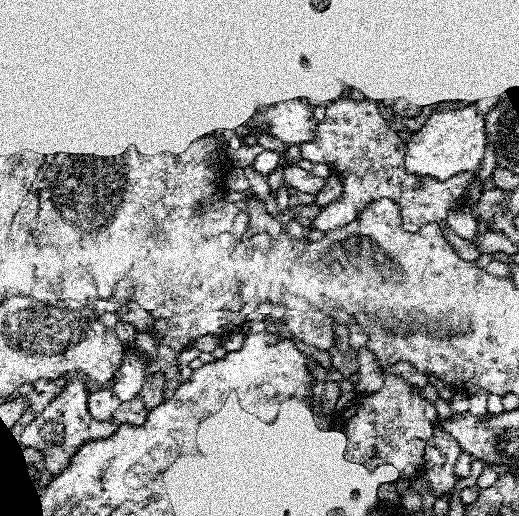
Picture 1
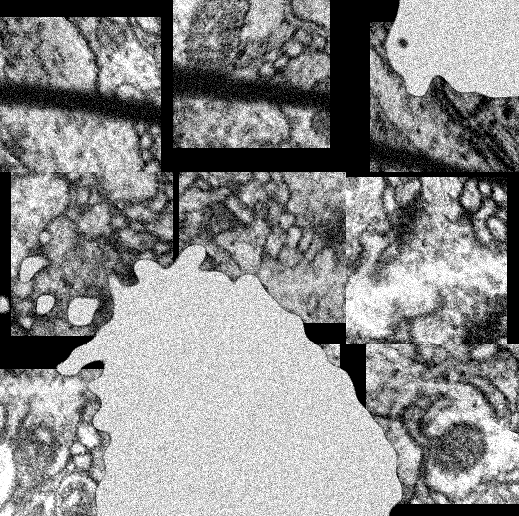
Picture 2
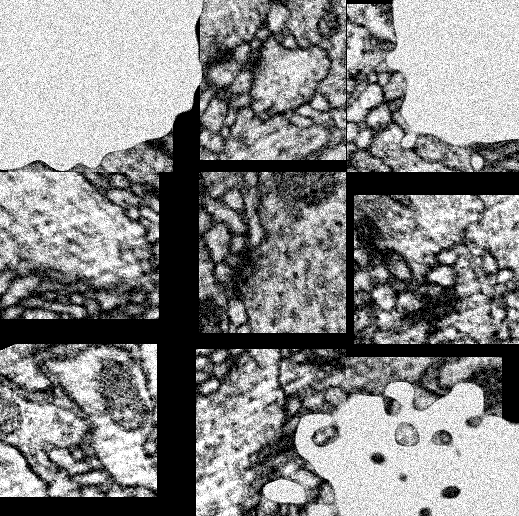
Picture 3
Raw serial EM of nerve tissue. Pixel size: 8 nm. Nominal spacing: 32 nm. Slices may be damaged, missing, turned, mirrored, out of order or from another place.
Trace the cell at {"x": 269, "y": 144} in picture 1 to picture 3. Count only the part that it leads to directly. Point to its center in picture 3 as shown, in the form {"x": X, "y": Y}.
{"x": 241, "y": 84}

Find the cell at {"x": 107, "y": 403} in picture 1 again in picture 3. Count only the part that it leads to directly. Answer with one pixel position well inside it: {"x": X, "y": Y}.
{"x": 71, "y": 459}

